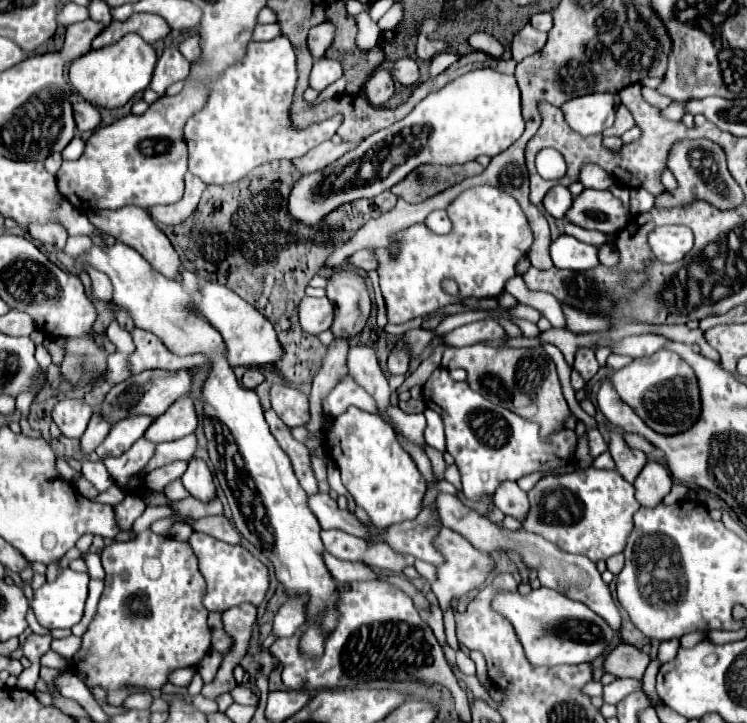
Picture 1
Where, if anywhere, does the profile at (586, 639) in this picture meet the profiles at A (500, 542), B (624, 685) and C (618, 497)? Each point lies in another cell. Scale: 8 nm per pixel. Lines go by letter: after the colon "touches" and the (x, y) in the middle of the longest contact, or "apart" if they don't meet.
A: touches (583, 604)
B: apart
C: apart

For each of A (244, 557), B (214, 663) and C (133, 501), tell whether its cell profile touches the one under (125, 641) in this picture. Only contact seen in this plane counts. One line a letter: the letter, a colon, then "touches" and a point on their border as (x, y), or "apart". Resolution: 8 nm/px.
A: touches (200, 573)
B: touches (203, 657)
C: touches (137, 517)

